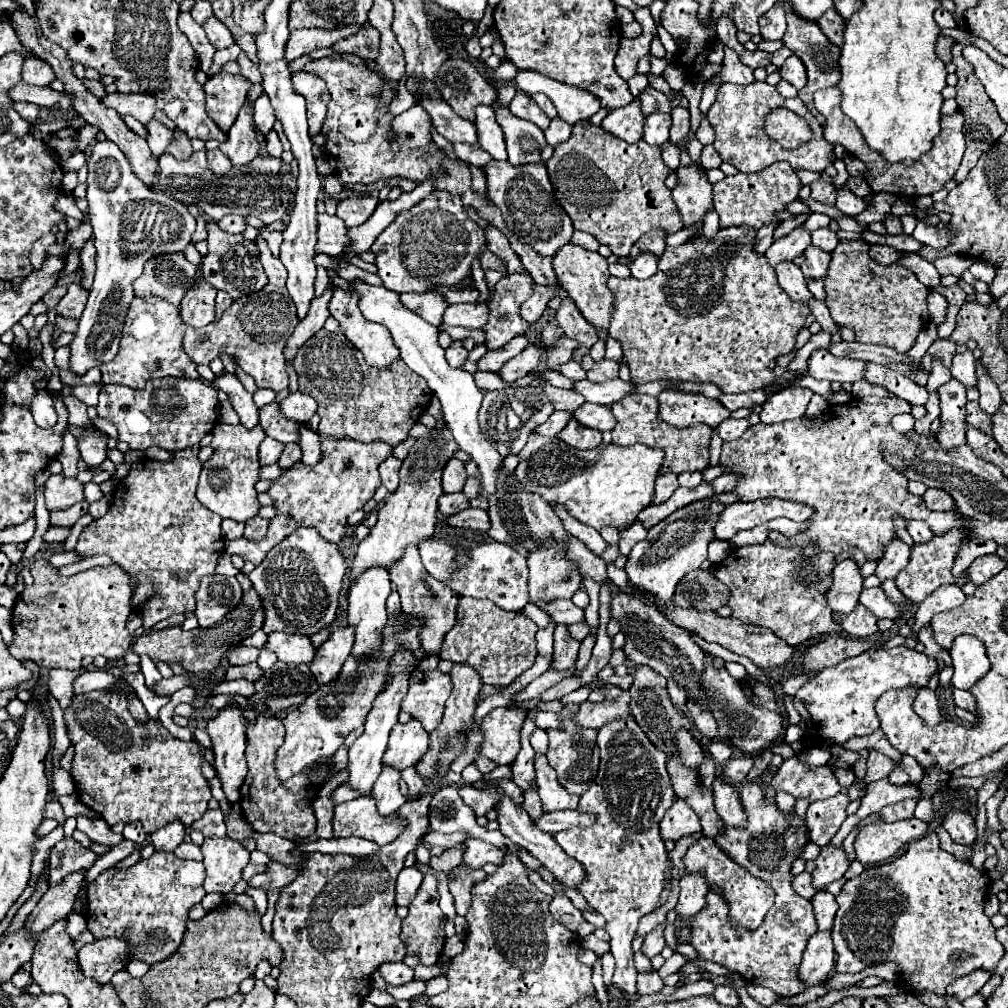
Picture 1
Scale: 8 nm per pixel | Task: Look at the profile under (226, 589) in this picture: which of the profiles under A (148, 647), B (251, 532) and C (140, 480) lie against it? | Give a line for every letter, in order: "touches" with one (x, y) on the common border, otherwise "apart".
A: touches (224, 616)
B: apart
C: touches (197, 588)

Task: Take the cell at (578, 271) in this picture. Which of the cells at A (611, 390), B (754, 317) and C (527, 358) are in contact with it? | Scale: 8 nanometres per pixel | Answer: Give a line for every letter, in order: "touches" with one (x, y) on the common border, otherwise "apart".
A: apart
B: touches (613, 303)
C: apart

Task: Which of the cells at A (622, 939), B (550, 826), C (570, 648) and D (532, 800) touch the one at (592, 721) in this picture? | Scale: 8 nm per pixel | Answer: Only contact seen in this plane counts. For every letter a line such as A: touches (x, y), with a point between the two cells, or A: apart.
A: touches (615, 720)
B: apart
C: apart
D: apart

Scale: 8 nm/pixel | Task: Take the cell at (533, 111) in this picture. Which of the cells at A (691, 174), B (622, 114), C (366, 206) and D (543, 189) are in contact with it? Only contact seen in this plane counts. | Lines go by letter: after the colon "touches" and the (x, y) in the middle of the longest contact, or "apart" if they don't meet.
A: apart
B: apart
C: apart
D: apart

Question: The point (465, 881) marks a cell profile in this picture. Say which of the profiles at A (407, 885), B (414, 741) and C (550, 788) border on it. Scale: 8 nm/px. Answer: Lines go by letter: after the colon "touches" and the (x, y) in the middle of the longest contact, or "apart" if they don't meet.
A: apart
B: apart
C: apart

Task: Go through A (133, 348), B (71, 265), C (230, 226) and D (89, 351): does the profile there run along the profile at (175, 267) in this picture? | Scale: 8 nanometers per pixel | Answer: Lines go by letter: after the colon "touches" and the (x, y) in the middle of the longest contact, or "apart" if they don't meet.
A: touches (161, 296)
B: apart
C: apart
D: touches (144, 264)

